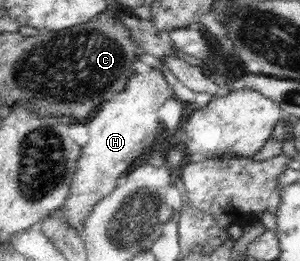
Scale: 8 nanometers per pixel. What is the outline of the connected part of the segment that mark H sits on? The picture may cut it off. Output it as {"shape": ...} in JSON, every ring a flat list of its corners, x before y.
{"shape":[[153,68,151,73,135,73,125,83,121,93,115,93,109,101,100,105,91,119,85,122,89,138,80,149,80,158,70,183,70,192,60,208,64,220,72,229,83,236,83,221,91,211,105,199,135,165,147,147,153,145,161,129,157,110,166,99,174,95,162,71]]}

